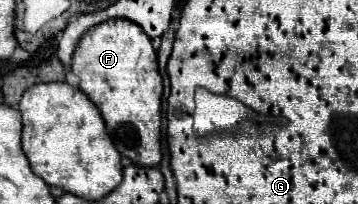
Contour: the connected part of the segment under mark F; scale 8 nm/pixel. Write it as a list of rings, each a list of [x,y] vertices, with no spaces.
[[[113,20],[103,22],[101,26],[95,26],[81,38],[81,46],[77,46],[77,54],[73,54],[73,74],[81,78],[79,88],[93,100],[95,106],[99,106],[103,120],[107,124],[109,136],[113,138],[117,150],[133,160],[137,166],[153,166],[159,164],[163,158],[161,152],[161,96],[163,96],[163,78],[157,68],[157,56],[155,48],[149,38],[145,38],[145,32],[125,20]]]

